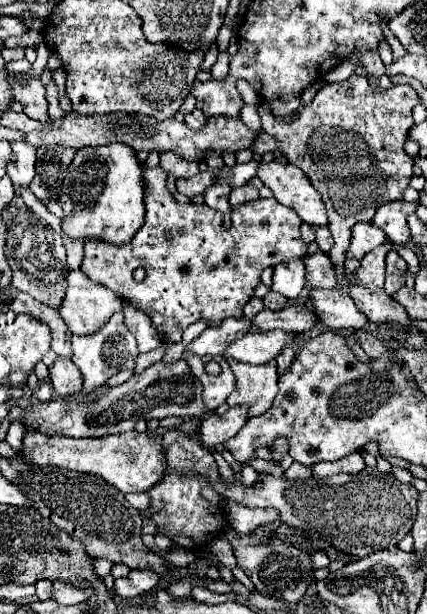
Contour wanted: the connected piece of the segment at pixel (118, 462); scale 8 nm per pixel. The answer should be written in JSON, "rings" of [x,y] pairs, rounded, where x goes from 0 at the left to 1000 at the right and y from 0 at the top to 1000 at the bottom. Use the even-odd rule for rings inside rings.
{"rings":[[[311,700],[241,713],[119,713],[96,704],[77,704],[77,710],[54,710],[54,736],[68,746],[68,752],[91,759],[133,759],[237,775],[288,805],[344,801],[368,782],[377,782],[386,769],[377,710],[358,704],[326,707]]]}

